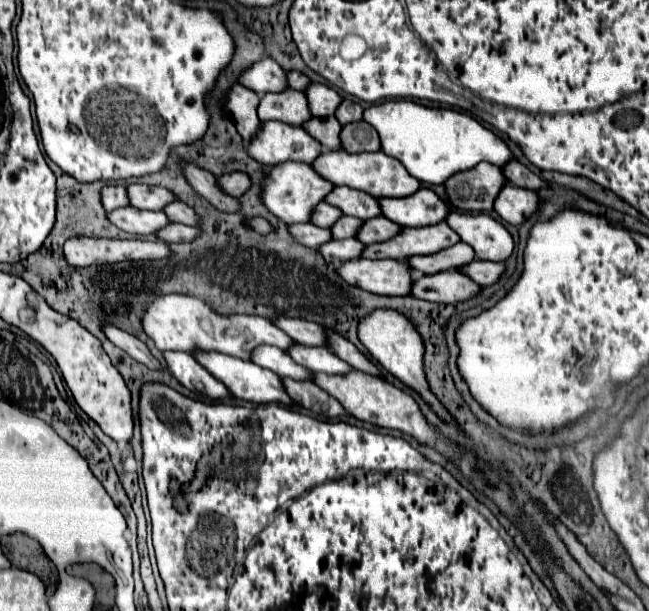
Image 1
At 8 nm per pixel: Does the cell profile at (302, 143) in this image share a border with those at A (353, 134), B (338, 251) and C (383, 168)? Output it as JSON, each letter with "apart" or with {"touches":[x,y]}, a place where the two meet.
{"A":"apart","B":"apart","C":{"touches":[318,157]}}

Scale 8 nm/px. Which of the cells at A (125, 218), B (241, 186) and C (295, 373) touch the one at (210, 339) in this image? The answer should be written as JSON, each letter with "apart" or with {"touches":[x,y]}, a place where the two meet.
{"A":"apart","B":"apart","C":{"touches":[269,345]}}

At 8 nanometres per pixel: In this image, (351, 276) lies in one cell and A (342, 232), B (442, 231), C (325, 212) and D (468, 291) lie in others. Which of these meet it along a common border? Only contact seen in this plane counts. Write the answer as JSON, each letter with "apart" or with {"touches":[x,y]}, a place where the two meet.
{"A":"apart","B":{"touches":[384,258]},"C":"apart","D":{"touches":[412,285]}}

